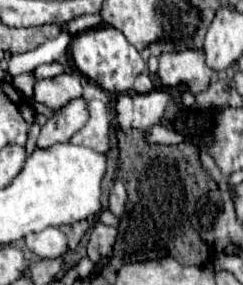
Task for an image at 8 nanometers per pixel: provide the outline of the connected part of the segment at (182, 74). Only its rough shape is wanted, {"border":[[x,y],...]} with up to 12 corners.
{"border":[[197,49],[159,57],[167,87],[185,83],[195,95],[213,71]]}

